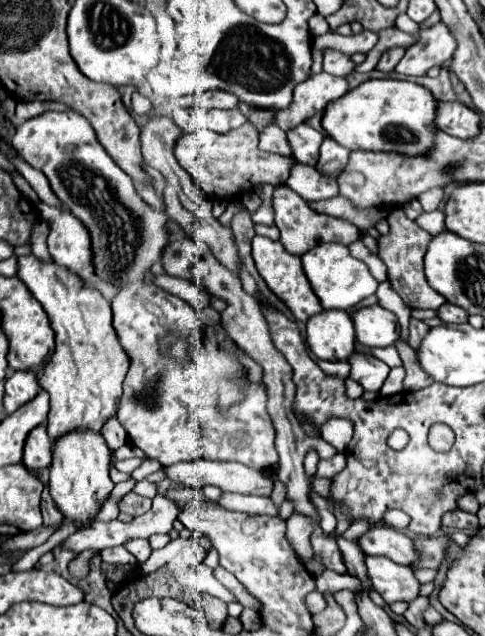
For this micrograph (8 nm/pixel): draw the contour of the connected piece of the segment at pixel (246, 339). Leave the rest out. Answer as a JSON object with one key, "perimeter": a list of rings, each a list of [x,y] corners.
{"perimeter":[[[184,237],[182,241],[170,241],[168,247],[164,249],[162,263],[164,263],[164,269],[168,275],[190,281],[202,281],[202,285],[208,289],[210,295],[218,295],[228,303],[228,317],[222,317],[222,327],[232,337],[232,341],[240,349],[244,349],[264,369],[264,383],[268,389],[268,413],[270,413],[272,423],[276,427],[276,449],[280,455],[280,461],[278,461],[280,471],[276,473],[276,479],[284,483],[286,499],[294,503],[294,513],[304,515],[304,517],[314,521],[314,531],[310,535],[314,557],[326,569],[332,569],[336,573],[346,573],[346,565],[344,565],[342,553],[336,545],[336,539],[326,535],[320,527],[320,515],[318,515],[314,503],[310,501],[310,479],[304,475],[304,467],[302,467],[302,461],[310,449],[315,449],[319,453],[320,459],[332,458],[337,451],[322,437],[308,437],[304,433],[304,429],[300,429],[300,423],[296,421],[296,417],[292,417],[292,397],[296,395],[296,387],[292,381],[292,367],[288,365],[284,355],[272,345],[268,321],[260,309],[260,303],[256,303],[256,299],[242,289],[240,279],[232,271],[228,271],[216,257],[212,259],[208,245],[204,245],[202,241],[198,241],[198,245],[190,237]]]}

